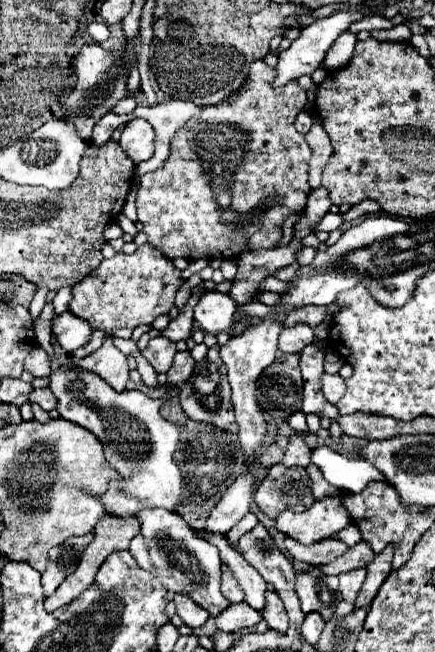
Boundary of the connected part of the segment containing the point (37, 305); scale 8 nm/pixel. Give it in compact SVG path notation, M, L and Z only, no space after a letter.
M39 286L37 292L35 292L35 296L33 296L33 302L31 302L31 306L29 306L29 312L31 312L31 318L33 318L33 320L39 318L41 310L43 310L43 306L45 306L45 296L47 296L47 290Z

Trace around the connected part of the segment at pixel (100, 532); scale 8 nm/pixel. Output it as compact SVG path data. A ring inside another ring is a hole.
M109 516L101 518L101 520L97 522L97 526L95 526L95 540L85 548L77 570L75 570L73 574L69 574L69 576L63 580L63 584L61 584L49 598L45 598L45 610L47 610L47 612L53 612L53 610L57 610L57 608L61 608L61 606L71 604L81 592L85 592L85 590L93 584L95 574L97 574L99 566L103 564L103 560L105 560L109 554L113 554L113 552L129 550L129 542L133 540L133 536L137 536L139 530L141 530L141 524L139 524L137 518L129 518L129 520L109 518Z

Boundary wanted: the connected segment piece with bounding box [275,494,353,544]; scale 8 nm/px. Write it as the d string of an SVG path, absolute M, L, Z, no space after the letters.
M339 494L335 496L323 496L317 500L309 510L301 514L283 512L275 526L287 536L293 536L301 544L311 544L315 540L333 538L339 530L349 526L351 514L343 504L343 498Z

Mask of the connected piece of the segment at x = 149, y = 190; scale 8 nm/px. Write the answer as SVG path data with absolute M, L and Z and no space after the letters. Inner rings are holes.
M263 60L251 64L251 86L235 102L223 102L219 106L209 106L201 116L193 116L171 140L171 156L165 166L145 174L141 178L141 194L137 194L137 216L143 224L143 232L149 244L155 246L169 260L199 260L199 258L239 258L243 252L257 248L277 248L283 238L283 222L293 214L303 214L305 202L309 198L307 170L311 160L311 148L293 126L297 112L305 108L307 94L291 80L287 86L271 88L275 70ZM227 190L231 194L231 208L249 214L255 212L255 222L223 222L221 208L215 198Z

